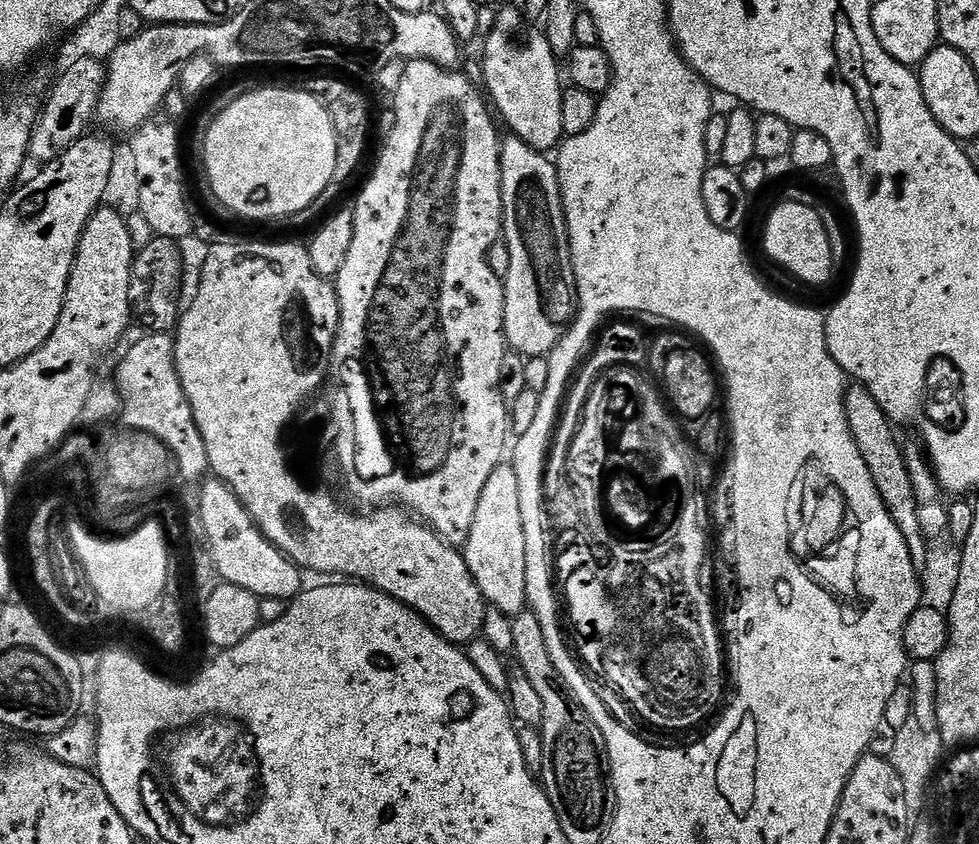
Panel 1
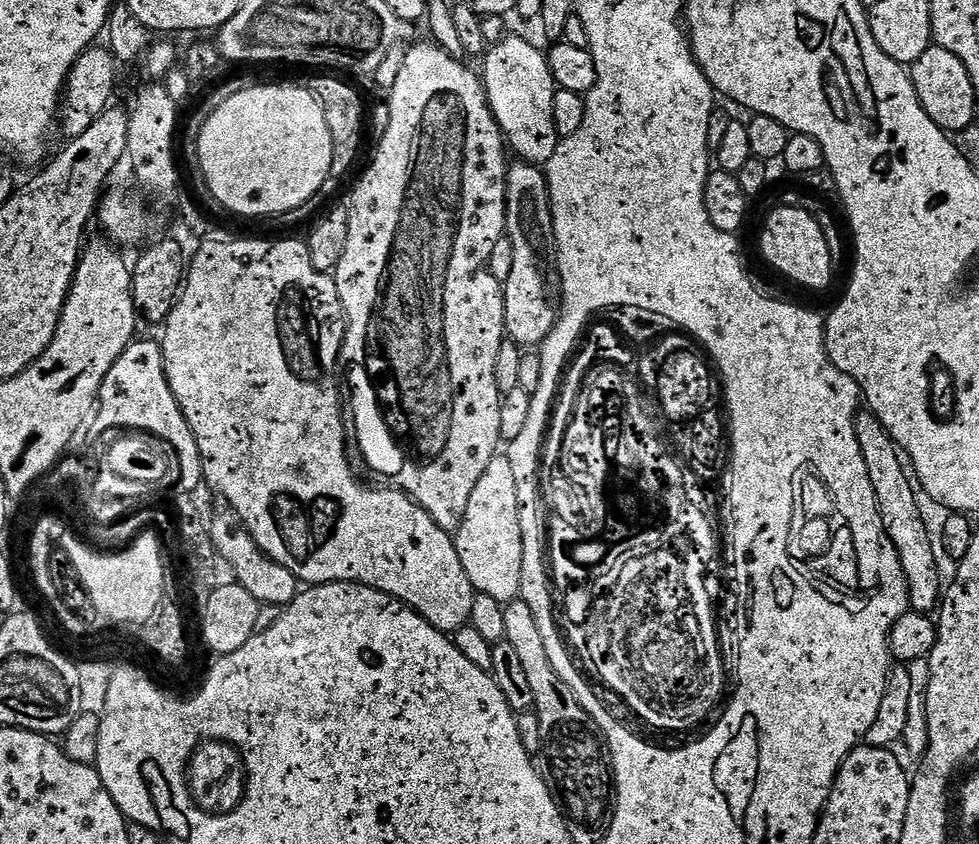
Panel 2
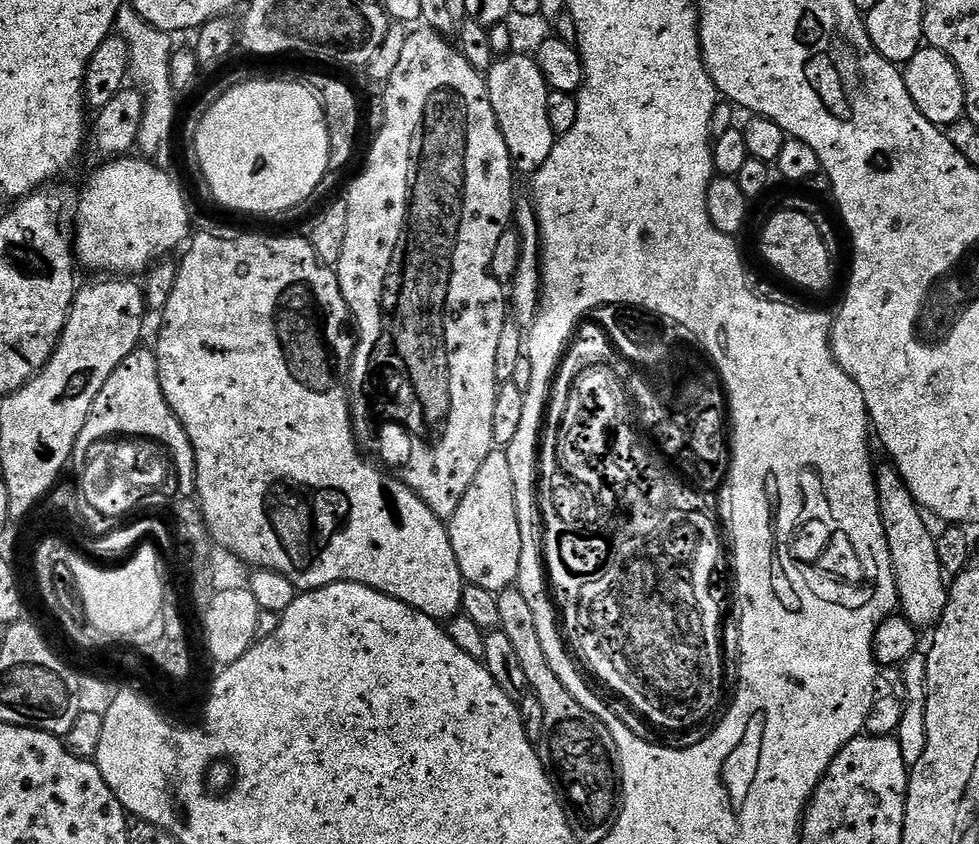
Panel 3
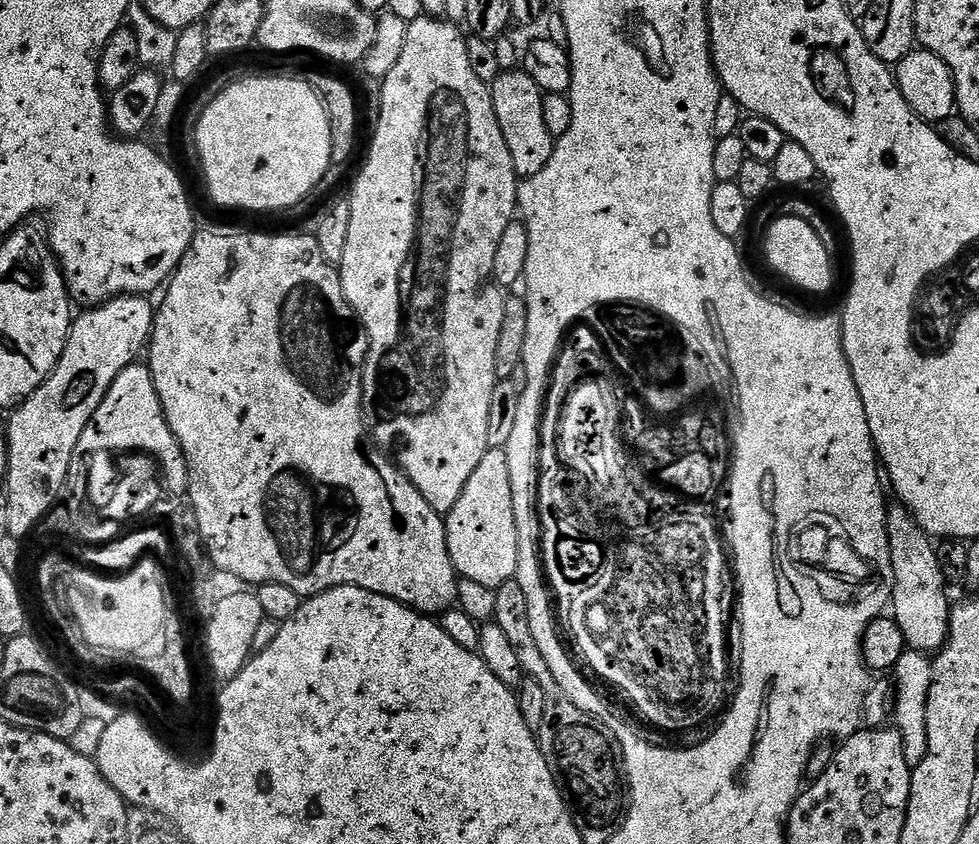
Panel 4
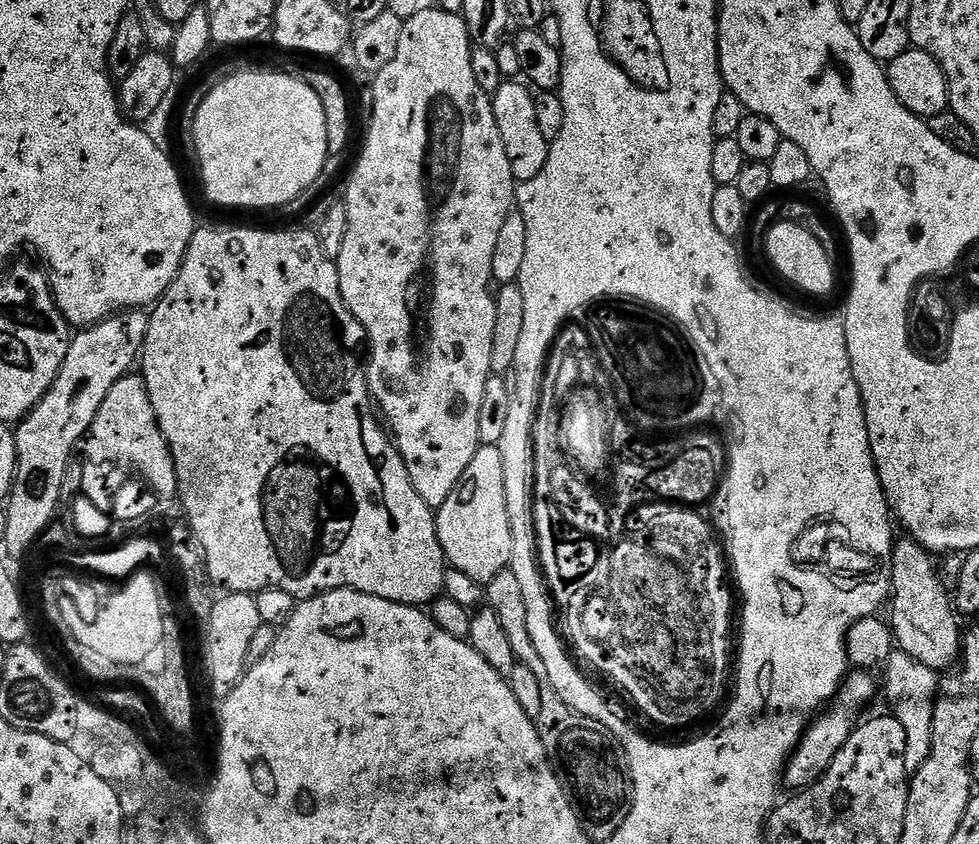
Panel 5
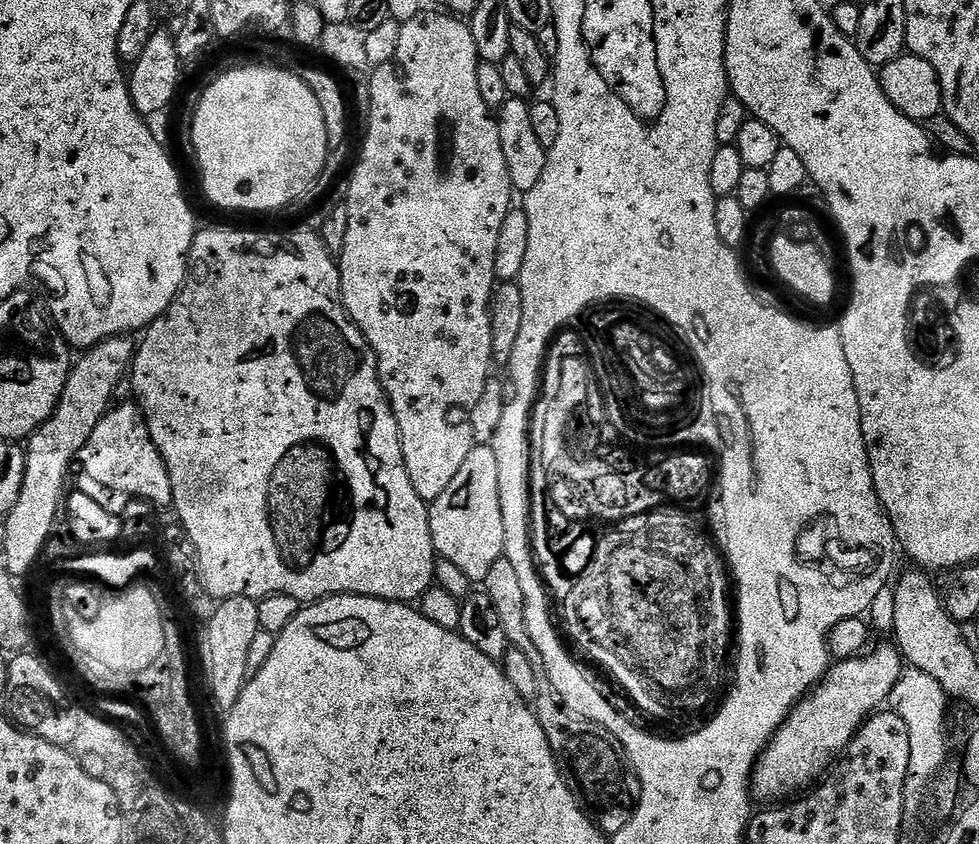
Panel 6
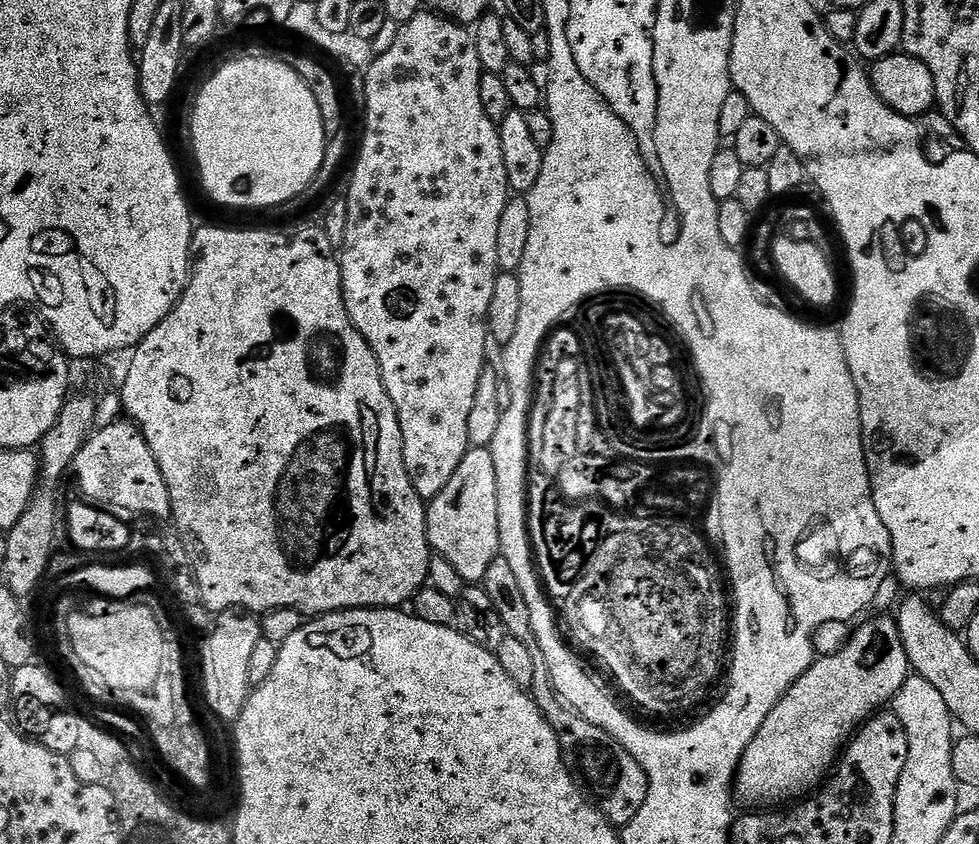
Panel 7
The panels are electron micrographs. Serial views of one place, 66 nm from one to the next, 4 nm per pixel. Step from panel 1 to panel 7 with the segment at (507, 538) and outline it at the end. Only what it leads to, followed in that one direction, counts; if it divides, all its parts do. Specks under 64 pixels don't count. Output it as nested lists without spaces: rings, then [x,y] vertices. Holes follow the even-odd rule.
[[[469,447],[468,453],[462,458],[458,470],[450,482],[436,497],[430,501],[426,508],[428,514],[428,543],[431,544],[435,555],[446,558],[454,570],[469,585],[476,586],[481,583],[486,574],[487,567],[493,558],[500,555],[500,531],[498,530],[498,474],[494,470],[494,458],[491,447]]]

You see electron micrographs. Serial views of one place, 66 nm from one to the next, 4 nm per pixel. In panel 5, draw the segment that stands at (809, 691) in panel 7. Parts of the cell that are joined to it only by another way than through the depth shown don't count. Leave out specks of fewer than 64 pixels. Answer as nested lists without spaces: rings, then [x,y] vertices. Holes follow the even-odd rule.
[[[864,670],[853,671],[841,684],[831,707],[823,711],[809,725],[803,739],[800,740],[800,744],[795,752],[789,756],[788,763],[784,765],[782,780],[787,787],[789,784],[792,790],[809,788],[811,784],[815,784],[824,775],[824,772],[830,766],[830,762],[834,762],[838,750],[842,750],[842,746],[850,738],[854,721],[857,719],[855,716],[876,696],[876,680],[872,676],[875,675]]]

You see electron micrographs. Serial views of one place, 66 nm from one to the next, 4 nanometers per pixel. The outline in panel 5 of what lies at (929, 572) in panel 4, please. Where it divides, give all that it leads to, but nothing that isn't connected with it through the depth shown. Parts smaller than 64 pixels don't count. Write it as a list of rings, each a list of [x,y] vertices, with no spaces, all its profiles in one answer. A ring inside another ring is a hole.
[[[911,538],[897,539],[892,546],[892,590],[890,593],[890,627],[899,651],[905,652],[923,665],[937,670],[948,670],[959,661],[962,655],[962,627],[958,613],[953,607],[953,597],[950,588],[940,581],[936,573],[936,564],[933,553],[926,549],[917,540]]]

